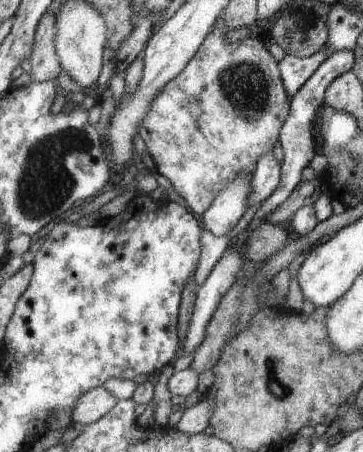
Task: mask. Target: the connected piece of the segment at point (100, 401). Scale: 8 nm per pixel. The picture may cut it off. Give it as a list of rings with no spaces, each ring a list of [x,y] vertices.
[[[95,387],[87,390],[70,411],[70,420],[81,425],[98,421],[116,404],[116,401],[117,398],[114,398],[105,388]]]

